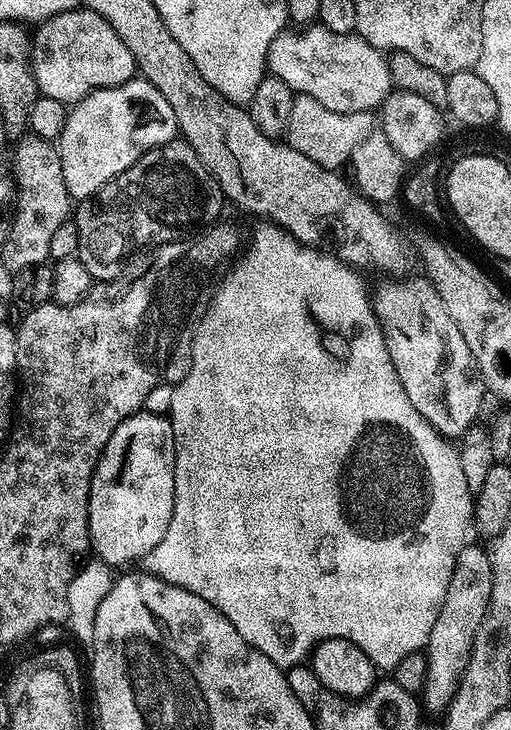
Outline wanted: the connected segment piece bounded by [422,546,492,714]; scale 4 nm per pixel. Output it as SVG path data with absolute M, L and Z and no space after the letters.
M475 546L462 549L458 554L458 562L454 566L454 574L450 578L450 586L446 590L446 598L442 602L442 610L438 610L438 618L434 622L434 630L430 630L430 638L426 655L426 682L422 693L422 708L425 713L447 713L454 694L460 688L460 680L464 677L466 666L472 657L474 638L478 634L478 626L482 626L482 618L488 609L492 593L492 558Z

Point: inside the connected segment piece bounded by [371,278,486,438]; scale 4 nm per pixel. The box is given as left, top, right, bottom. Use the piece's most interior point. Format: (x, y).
(440, 376)

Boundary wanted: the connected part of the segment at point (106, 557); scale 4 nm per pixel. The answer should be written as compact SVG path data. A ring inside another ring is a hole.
M141 410L123 420L110 434L106 450L100 455L98 466L90 482L88 495L88 529L92 539L91 551L110 566L141 561L166 534L174 514L174 466L176 465L176 439L171 419Z

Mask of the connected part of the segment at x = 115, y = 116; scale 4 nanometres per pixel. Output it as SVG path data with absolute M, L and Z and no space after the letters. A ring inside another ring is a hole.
M133 78L113 88L100 88L97 92L91 92L84 99L76 101L67 113L65 126L58 139L62 158L62 178L66 178L69 197L76 202L87 200L102 186L106 186L106 182L122 174L122 170L134 166L134 162L138 162L138 158L142 158L144 152L177 139L177 136L174 110L170 110L166 98L162 98L162 94L158 94L158 90L154 90L154 86L150 86L148 80Z

